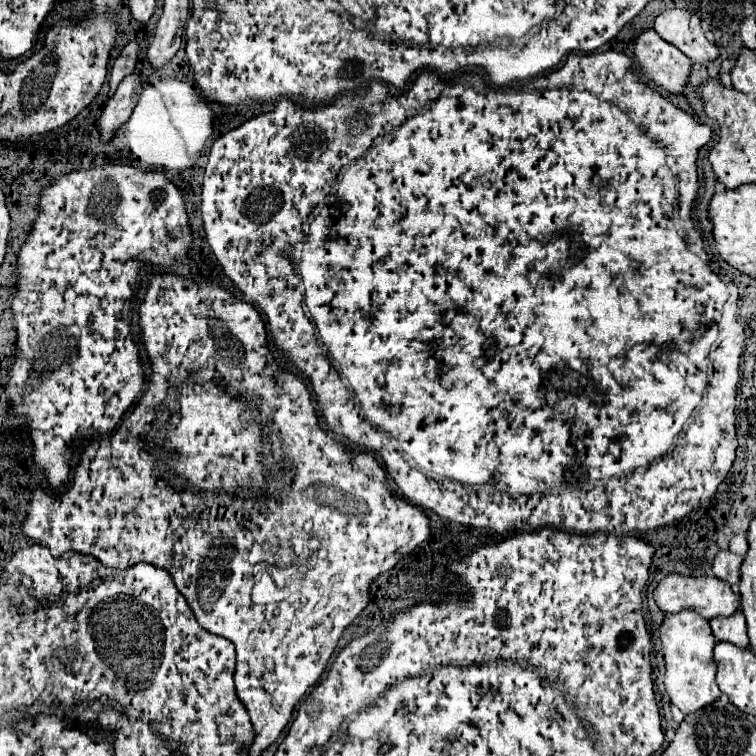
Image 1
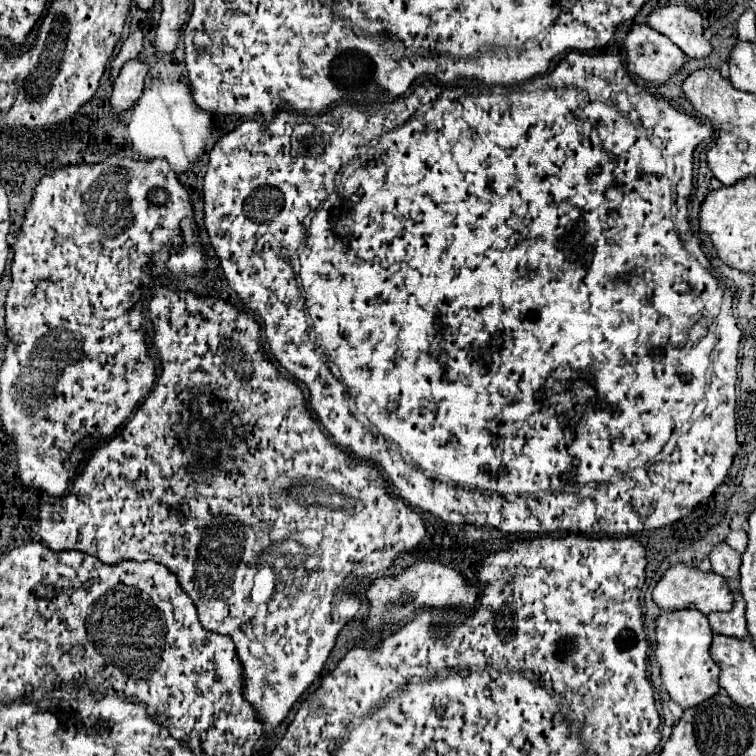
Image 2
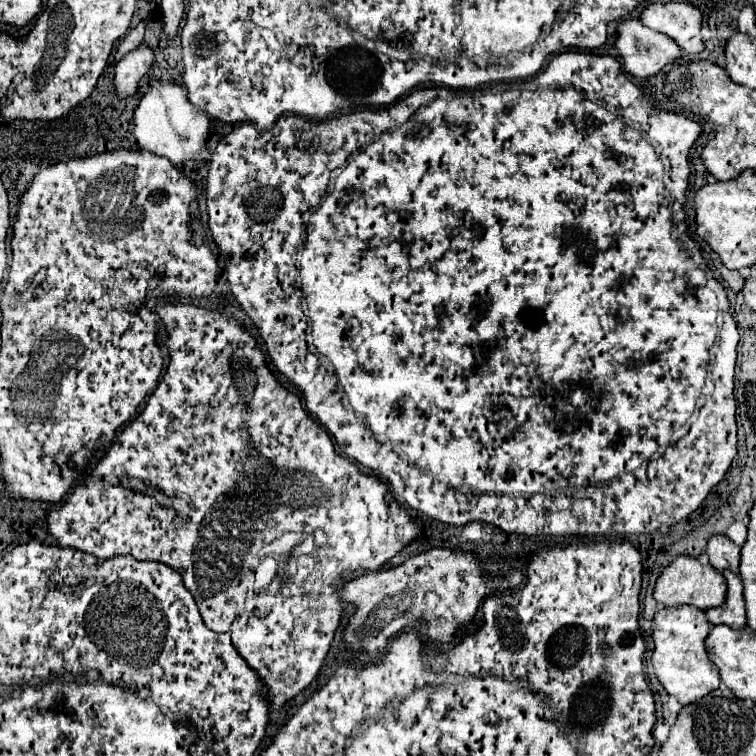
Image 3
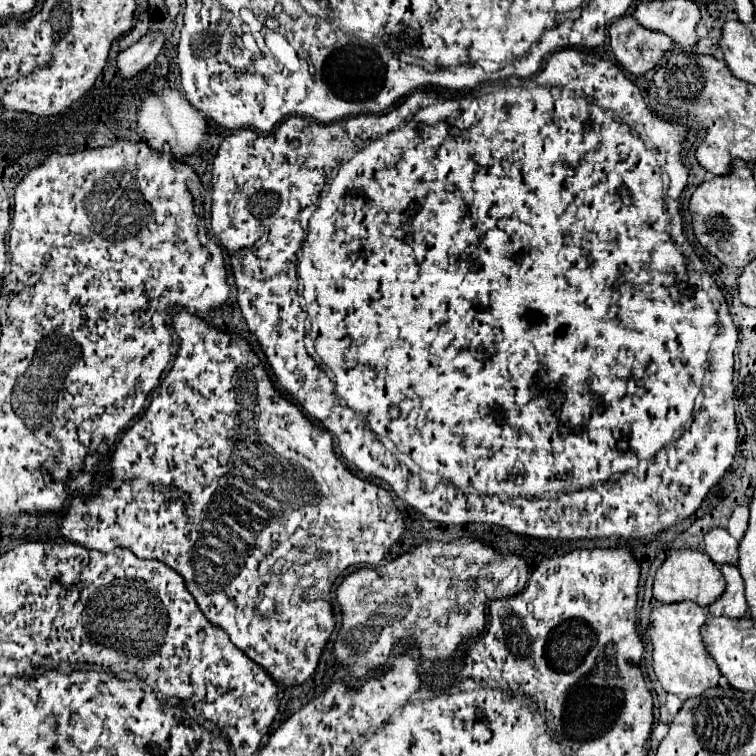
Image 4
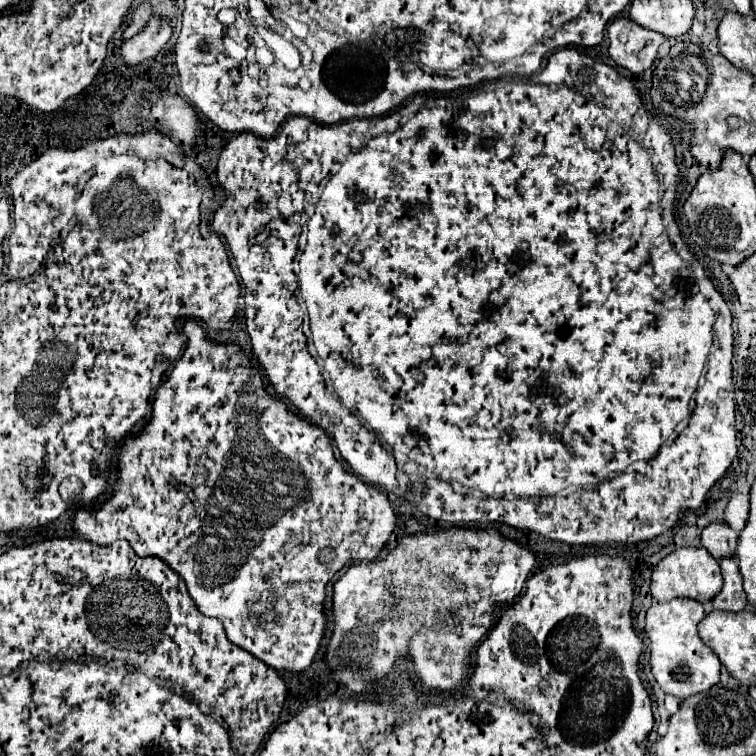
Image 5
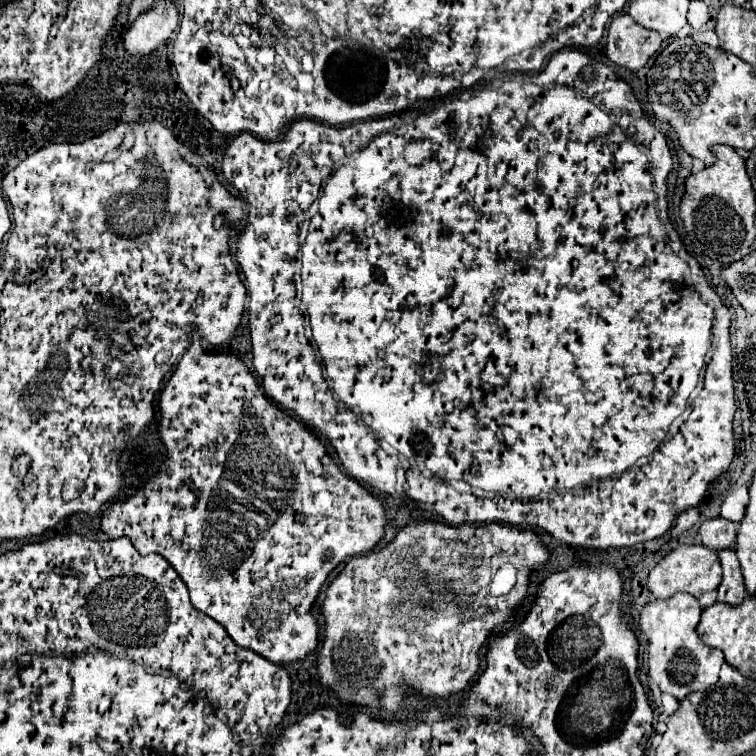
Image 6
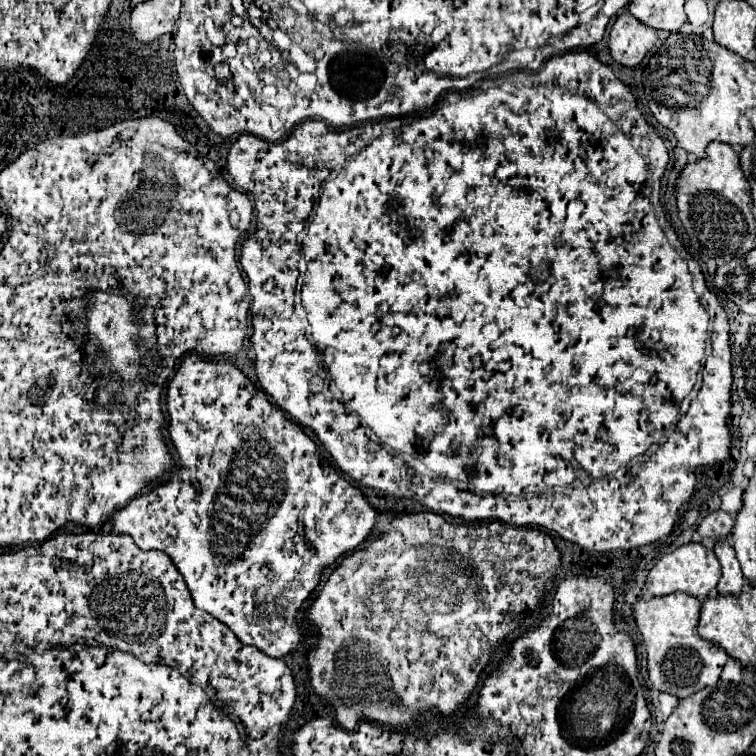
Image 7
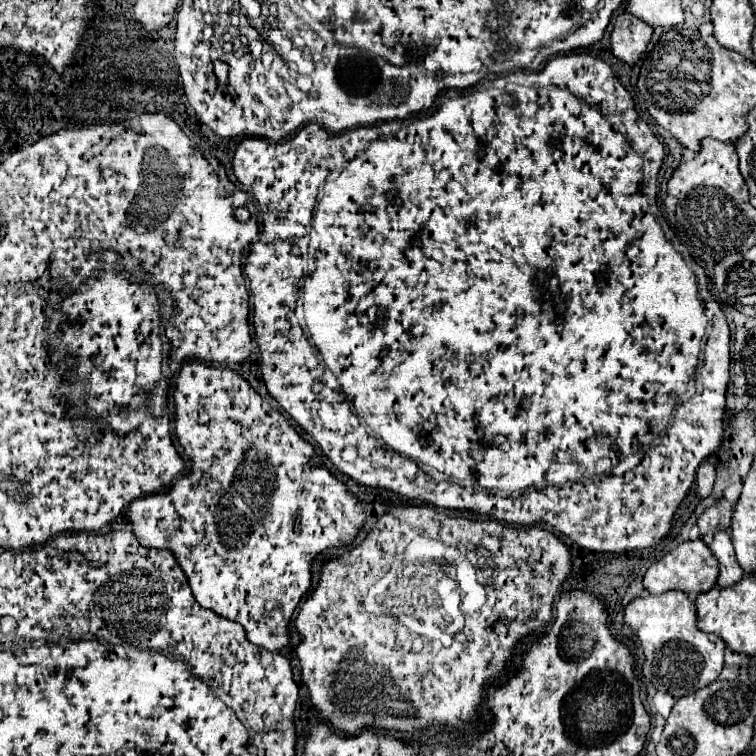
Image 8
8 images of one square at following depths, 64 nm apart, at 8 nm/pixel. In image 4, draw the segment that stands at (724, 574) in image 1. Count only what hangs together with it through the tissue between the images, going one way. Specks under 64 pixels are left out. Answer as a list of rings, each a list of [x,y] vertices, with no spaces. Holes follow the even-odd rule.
[[[712,528],[704,534],[704,552],[714,564],[736,564],[738,540],[726,528]]]

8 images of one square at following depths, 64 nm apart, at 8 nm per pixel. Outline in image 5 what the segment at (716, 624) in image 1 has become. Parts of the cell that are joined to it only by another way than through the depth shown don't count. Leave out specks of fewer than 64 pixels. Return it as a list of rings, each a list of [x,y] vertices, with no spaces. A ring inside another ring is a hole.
[[[726,556],[720,560],[724,586],[718,596],[714,596],[712,604],[716,610],[728,610],[728,612],[740,612],[746,608],[748,600],[742,588],[742,574],[738,568],[738,560],[734,556]]]

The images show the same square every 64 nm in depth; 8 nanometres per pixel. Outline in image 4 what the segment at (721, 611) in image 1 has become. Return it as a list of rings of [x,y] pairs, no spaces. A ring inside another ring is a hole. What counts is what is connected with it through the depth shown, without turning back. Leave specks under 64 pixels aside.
[[[692,548],[674,550],[656,570],[652,592],[654,592],[654,598],[664,604],[692,600],[700,606],[710,606],[724,592],[724,576],[720,568],[710,560],[710,556],[706,556],[704,552],[692,550]]]

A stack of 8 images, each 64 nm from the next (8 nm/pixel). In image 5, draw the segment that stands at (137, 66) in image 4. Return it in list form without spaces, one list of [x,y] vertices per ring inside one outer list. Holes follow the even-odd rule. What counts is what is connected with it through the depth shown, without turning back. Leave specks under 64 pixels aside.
[[[152,16],[148,24],[134,34],[130,40],[124,40],[122,44],[122,58],[126,64],[138,64],[146,58],[152,58],[160,52],[160,48],[170,40],[172,26],[168,20],[160,16]]]

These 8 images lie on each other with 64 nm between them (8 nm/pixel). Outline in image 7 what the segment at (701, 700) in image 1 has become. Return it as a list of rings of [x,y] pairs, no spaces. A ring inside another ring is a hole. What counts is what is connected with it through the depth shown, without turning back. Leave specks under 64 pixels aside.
[[[674,592],[668,596],[652,596],[632,606],[634,622],[644,638],[648,652],[650,682],[660,692],[668,692],[676,698],[686,698],[706,686],[714,686],[728,658],[724,648],[698,636],[696,632],[698,614],[700,614],[700,600],[684,592]]]

